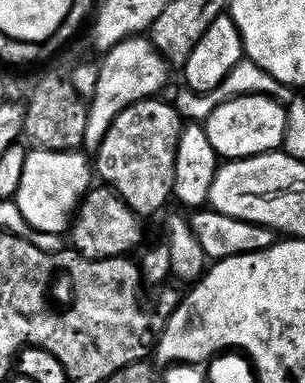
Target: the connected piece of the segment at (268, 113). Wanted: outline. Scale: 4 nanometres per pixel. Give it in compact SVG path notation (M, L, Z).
M243 96L224 102L215 108L209 121L204 123L207 136L218 156L225 160L254 158L260 154L280 151L285 144L285 133L289 127L286 107L267 96Z

